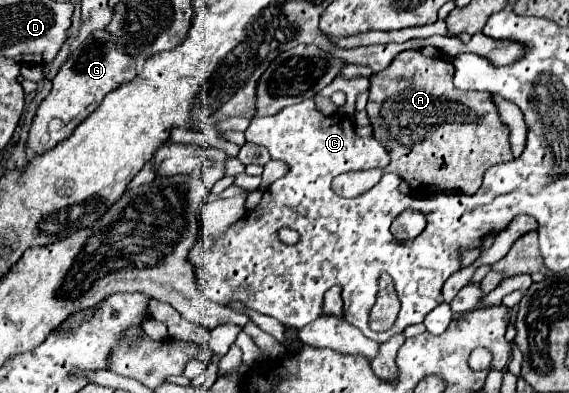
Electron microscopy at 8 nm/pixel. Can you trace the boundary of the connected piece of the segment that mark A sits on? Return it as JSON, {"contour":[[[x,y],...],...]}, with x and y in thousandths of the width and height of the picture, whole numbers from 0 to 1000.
{"contour":[[[703,132],[682,173],[664,188],[654,188],[650,254],[643,285],[657,326],[657,351],[678,372],[689,412],[675,438],[699,443],[728,489],[780,489],[780,483],[812,483],[815,494],[833,494],[844,478],[847,448],[861,422],[896,412],[900,382],[893,361],[893,326],[879,305],[875,275],[858,234],[815,234],[801,229],[794,214],[798,163],[777,148],[752,148],[742,132]]]}

